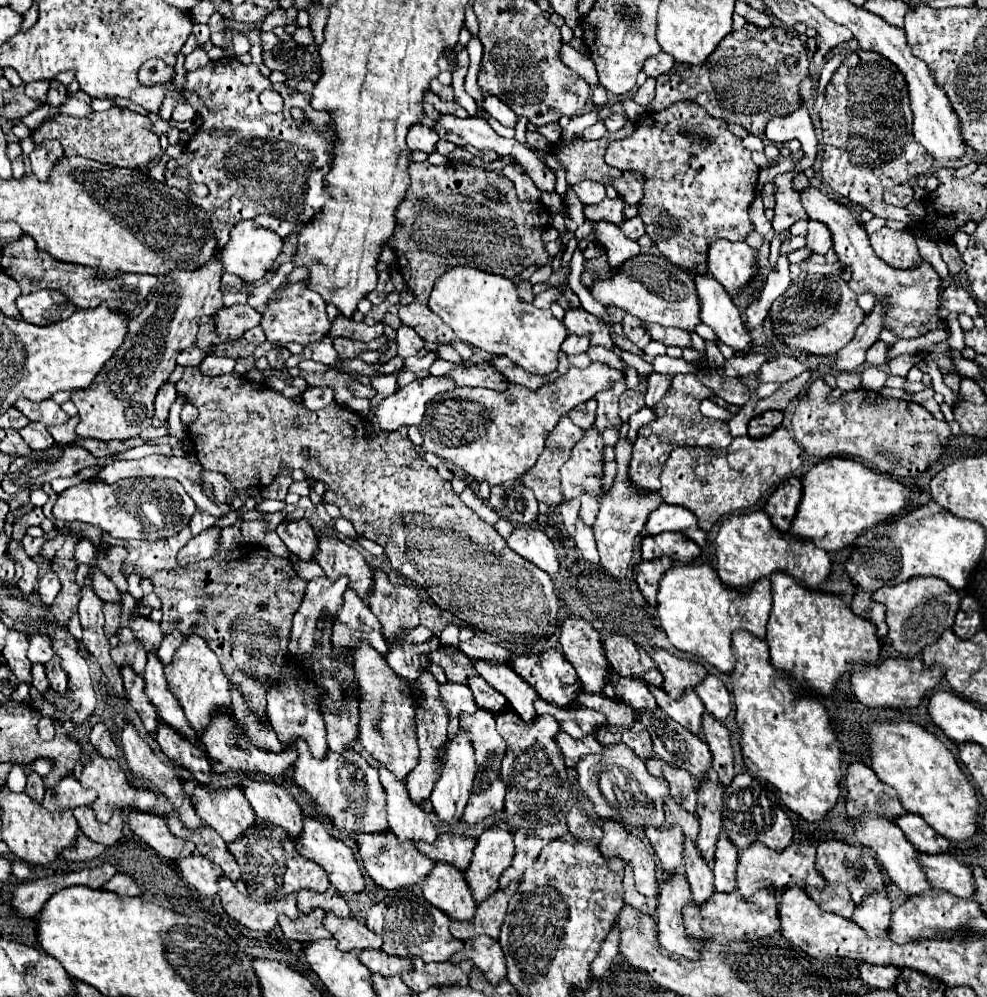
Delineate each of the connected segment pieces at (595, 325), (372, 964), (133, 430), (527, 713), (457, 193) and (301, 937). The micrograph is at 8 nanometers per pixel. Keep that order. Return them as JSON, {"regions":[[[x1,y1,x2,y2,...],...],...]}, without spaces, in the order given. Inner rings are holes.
{"regions":[[[582,308,566,310,564,326,568,328,570,334,588,336,588,338,590,338,590,346,604,346,604,348,608,348,608,350,614,348,614,342,612,342,612,338,610,338,608,326,606,326,600,318,588,314,588,312,582,310]],[[364,950,360,952,360,962,374,974,380,976,392,976,392,974,404,974,412,972,412,962,396,956,388,956,382,950]],[[214,256,200,270,174,270,160,276,156,288,148,296,148,306,130,318,128,334,120,350,104,364,104,370,96,374,90,388,74,390,70,396,78,408,80,422,76,434,80,438,124,442,140,436,140,432,152,424,154,398,176,368,176,356,196,342,198,320,222,308,220,274,222,264]],[[480,660,474,664,476,672,500,694,506,696,510,708,524,720,524,722,534,722,536,720,536,710,534,710,534,700,538,698,536,690,528,686,510,666,496,666,486,660]],[[412,162,412,164,410,164,410,178,412,178,412,184,410,184,410,188,408,188,408,194,406,194,404,202,402,202,402,204,400,204,400,208,398,208,398,214,396,214,396,218,398,218,396,234,388,240,388,246,390,246,390,248,396,252,396,256,398,256,398,266,400,266,402,278,404,278,406,286,412,290,412,294,414,294,412,304,408,304,408,306,398,306,398,316,400,316,400,320,402,320,402,324,404,324,404,326,414,328,414,330,418,332,418,336,420,336,424,342,450,344,452,340,456,340,454,332,452,332,452,330,448,330,448,326,444,326,444,322,442,322,440,318,436,318,436,314,428,308,428,296,430,296,430,290,432,290,432,286,434,286,434,280,436,280,440,274,444,274,446,270,454,268,454,266,472,266,472,268,480,268,482,272,494,272,494,274,504,276,504,278,514,278,516,274,520,274,522,270,526,270,526,268,528,268,528,266,532,266,532,264,536,264,536,266,540,266,540,268,542,268,542,266,546,266,546,264,552,264,552,256,546,252,544,242,540,240,542,232,546,230,546,224,548,224,548,218,550,218,550,212,548,212,548,208,546,208,544,204,520,202,520,200,516,198,516,192,514,192,512,182,510,182,504,174,498,174,496,170,494,170,494,172,488,172,488,170,484,170,484,168,476,168,476,166,472,166,472,164,464,164,464,162,448,162,448,164,444,164,444,166,432,166,432,164,428,164,428,162,422,162,422,164],[502,182,510,182,508,190,504,192,506,204,494,204,494,202,486,200,486,198,484,198,484,194,482,194,482,192,484,192,484,188,486,188,488,184,492,184,492,186,500,188,500,184,502,184]],[[316,908,308,914,300,914,296,920,290,920,288,916,280,916,278,924,288,940,296,940,296,942,306,944,306,942,316,942,316,940,332,936,324,928,322,918,324,918,324,910]]]}

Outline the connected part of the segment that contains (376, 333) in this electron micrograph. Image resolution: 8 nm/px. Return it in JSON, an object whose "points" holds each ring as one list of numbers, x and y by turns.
{"points":[[338,316,330,328,330,336,332,338,352,338,352,340,360,340,360,342,372,342,374,338,380,338,384,334,384,326,382,324,374,324,368,326,364,322,354,322,348,320,344,316]]}

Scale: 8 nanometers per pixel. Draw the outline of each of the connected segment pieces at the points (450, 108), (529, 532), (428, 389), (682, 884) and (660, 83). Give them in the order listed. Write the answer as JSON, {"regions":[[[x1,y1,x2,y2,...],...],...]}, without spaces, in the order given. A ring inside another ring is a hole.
{"regions":[[[430,90,425,92,424,99,426,102,430,102,440,114,452,114,452,116,458,116,458,118,466,118,468,116,466,110,458,102,444,102,436,94,432,94]],[[516,528,512,536,506,540,506,544,510,546,510,550,514,550,524,560,548,572,550,578,556,578,558,566,560,566,558,556,556,556,554,544,544,532,532,530,532,528]],[[426,376,422,380,410,382,406,388,382,400,382,404,378,406,376,416,378,416,380,428,392,432,392,430,400,430,402,426,410,428,420,424,420,418,424,416,424,410,426,410,426,402,438,396,440,392,446,392,452,388,454,384,446,376,440,376,440,378]],[[682,872,672,874,660,886,658,896,658,942,662,948,666,948,672,954,678,954,690,962,696,962,700,958,700,952,696,946,686,938,684,934,684,920,682,910,692,902,690,886]],[[746,24,742,30,728,34,724,42,716,48,716,54,708,58,708,62,700,66,684,66,674,64,674,68,656,78,656,98,646,106,650,112,666,110,670,104,678,100,696,100,704,106,714,118,724,120,726,124,742,124,750,134,758,136,764,144,786,146,790,152,800,150,798,140,790,140,784,144,768,142,764,136,766,124,774,116,788,116,796,110,798,84,808,76,808,58,806,48,800,38,788,38,786,30,780,24,772,24,770,28,758,28,756,24],[792,56,796,60,794,68,786,66,786,58]]]}

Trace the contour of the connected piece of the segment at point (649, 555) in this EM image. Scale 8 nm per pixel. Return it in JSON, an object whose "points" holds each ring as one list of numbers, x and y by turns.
{"points":[[676,532,646,536,642,540,642,558,652,560,652,558,662,558,662,556,670,556,674,562,686,564,700,556,700,548,696,542]]}

